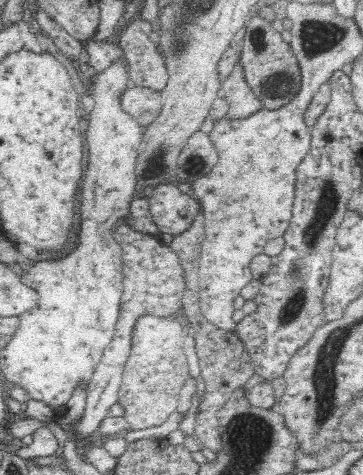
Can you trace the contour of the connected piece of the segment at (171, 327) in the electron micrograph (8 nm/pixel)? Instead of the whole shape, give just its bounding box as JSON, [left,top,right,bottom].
[118,316,190,430]

